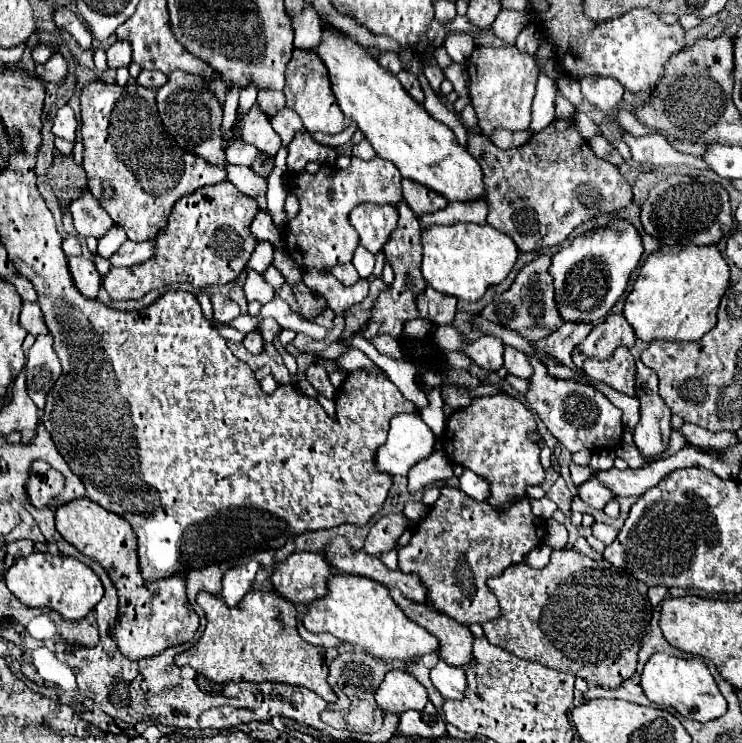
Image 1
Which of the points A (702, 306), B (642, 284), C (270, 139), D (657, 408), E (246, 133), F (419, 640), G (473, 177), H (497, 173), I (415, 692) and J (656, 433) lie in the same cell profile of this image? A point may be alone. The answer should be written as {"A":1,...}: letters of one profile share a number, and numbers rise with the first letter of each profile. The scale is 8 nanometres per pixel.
{"A":1,"B":1,"C":2,"D":3,"E":2,"F":4,"G":5,"H":6,"I":7,"J":3}

